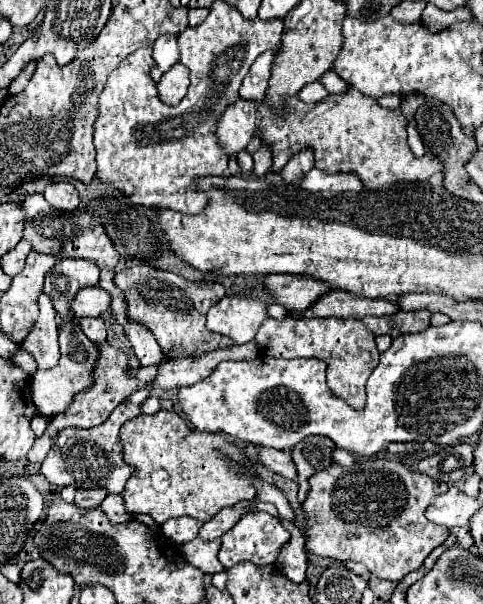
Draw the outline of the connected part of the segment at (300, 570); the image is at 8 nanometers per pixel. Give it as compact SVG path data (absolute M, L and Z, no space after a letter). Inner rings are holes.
M285 524L287 530L291 532L289 542L283 546L283 550L279 552L281 556L277 556L277 566L281 572L287 574L289 580L293 582L302 582L306 576L308 567L307 552L305 552L305 536L303 532L295 526L295 524Z

